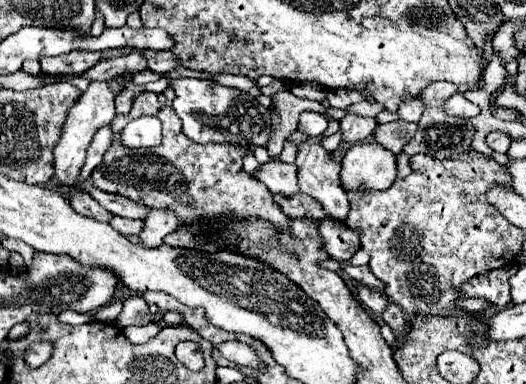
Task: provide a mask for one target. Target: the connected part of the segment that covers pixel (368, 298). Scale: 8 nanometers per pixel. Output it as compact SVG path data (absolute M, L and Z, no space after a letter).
M359 285L357 287L357 295L359 295L359 301L373 313L373 315L381 315L383 309L387 307L389 299L381 293L381 291L373 291L365 285Z

